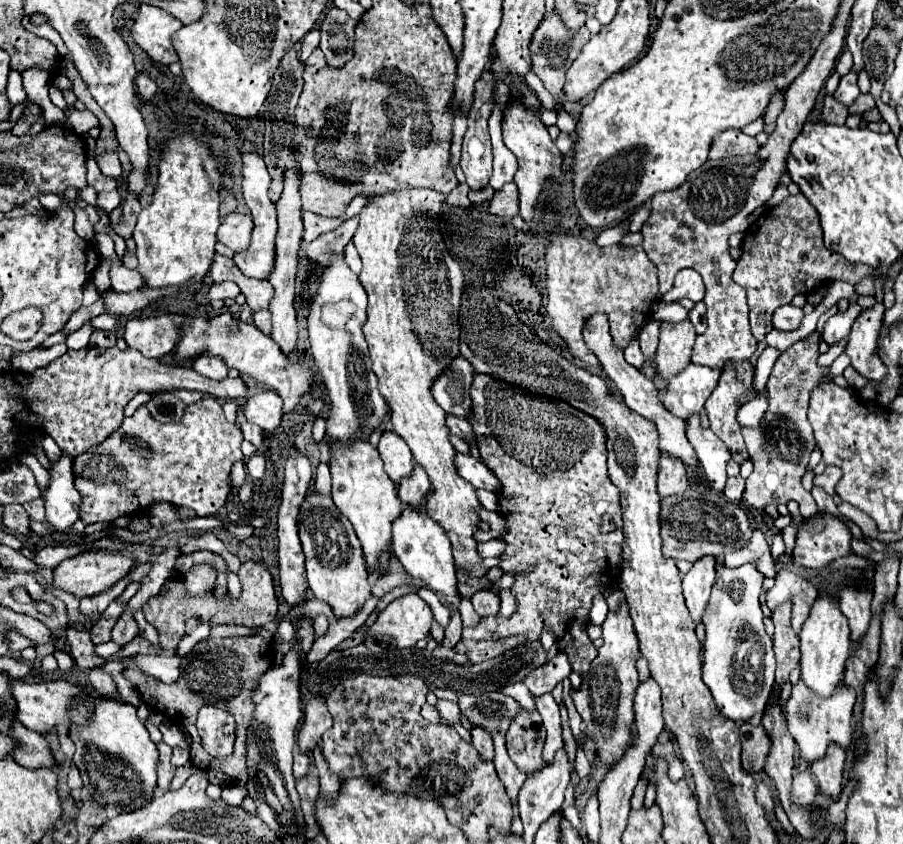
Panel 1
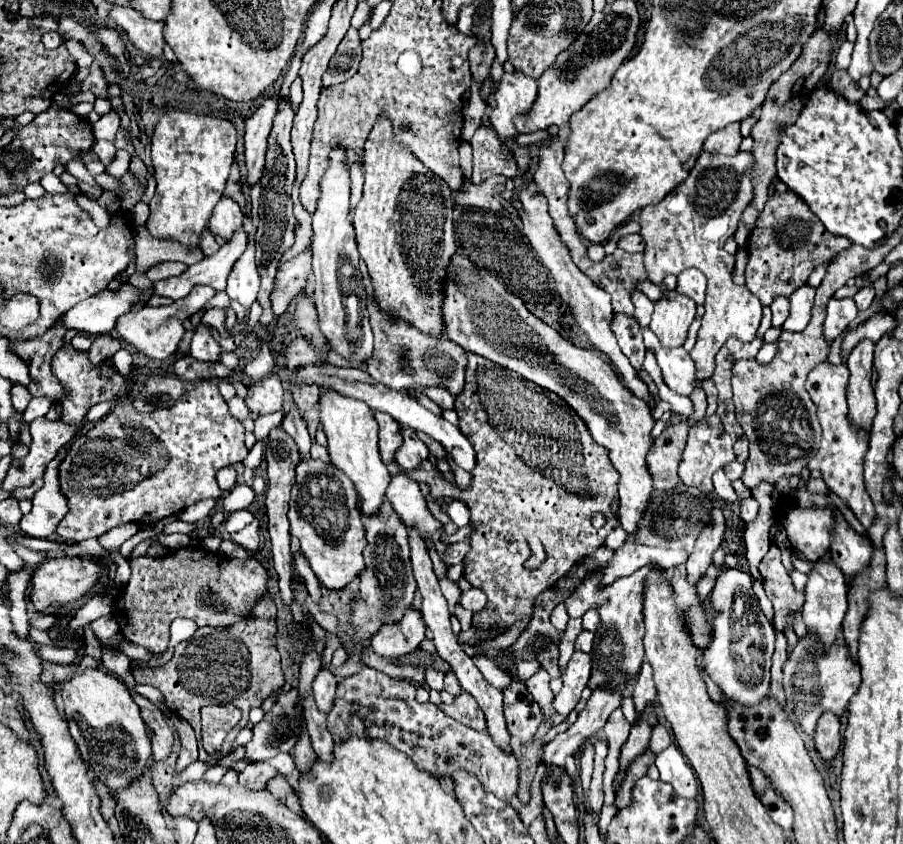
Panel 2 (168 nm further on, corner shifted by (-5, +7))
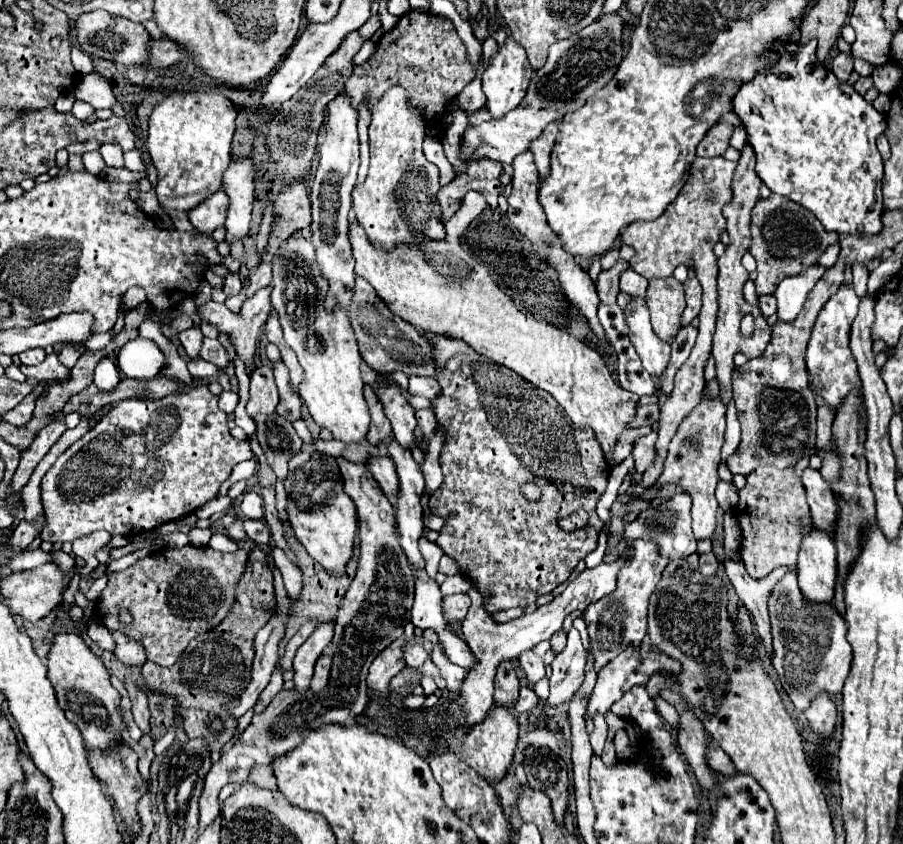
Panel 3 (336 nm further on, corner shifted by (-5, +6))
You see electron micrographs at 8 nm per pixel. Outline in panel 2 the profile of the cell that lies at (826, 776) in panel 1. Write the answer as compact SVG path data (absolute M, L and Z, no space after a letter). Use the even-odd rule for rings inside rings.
M822 713L818 719L818 729L814 733L814 743L824 761L832 761L840 751L840 717L834 713Z

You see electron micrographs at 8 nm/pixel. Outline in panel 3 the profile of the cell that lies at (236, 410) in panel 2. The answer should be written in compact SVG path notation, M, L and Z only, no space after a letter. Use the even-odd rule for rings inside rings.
M222 392L218 406L220 406L220 410L224 410L226 414L232 414L234 408L238 406L238 394L236 394L236 392Z

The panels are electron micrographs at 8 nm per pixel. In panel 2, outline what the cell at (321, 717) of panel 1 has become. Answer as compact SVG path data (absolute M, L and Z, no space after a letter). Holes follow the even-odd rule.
M322 667L314 679L314 699L320 711L330 713L330 707L336 697L336 687L338 687L338 679L334 677L334 673L328 667Z

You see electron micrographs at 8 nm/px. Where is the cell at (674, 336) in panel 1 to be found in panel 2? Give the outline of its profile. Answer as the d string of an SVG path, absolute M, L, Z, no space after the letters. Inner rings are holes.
M664 289L662 299L654 303L652 321L648 327L658 335L662 345L682 347L694 317L696 317L696 305L694 301L690 301L690 297Z

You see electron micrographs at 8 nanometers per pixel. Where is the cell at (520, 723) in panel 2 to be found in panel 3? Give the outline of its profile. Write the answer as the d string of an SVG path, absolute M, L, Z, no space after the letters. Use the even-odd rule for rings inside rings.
M502 662L502 666L498 666L498 674L496 674L496 694L494 700L500 708L512 710L516 700L518 700L518 692L520 692L520 680L516 676L514 670L514 662Z

